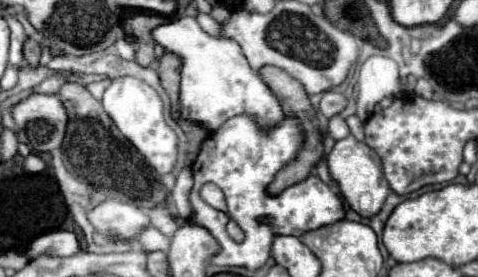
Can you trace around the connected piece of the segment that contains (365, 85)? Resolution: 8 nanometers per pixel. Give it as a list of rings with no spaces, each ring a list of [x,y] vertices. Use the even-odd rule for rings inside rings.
[[[370,57],[360,67],[358,75],[358,119],[366,121],[374,107],[386,97],[400,95],[400,75],[398,65],[388,57]]]

